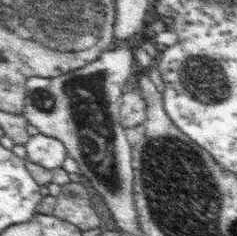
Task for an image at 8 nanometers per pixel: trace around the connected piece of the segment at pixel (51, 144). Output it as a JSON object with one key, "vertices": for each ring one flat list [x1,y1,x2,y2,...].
{"vertices":[[42,133,31,136,25,144,26,161,36,163,44,169,60,168,68,153,62,141]]}

